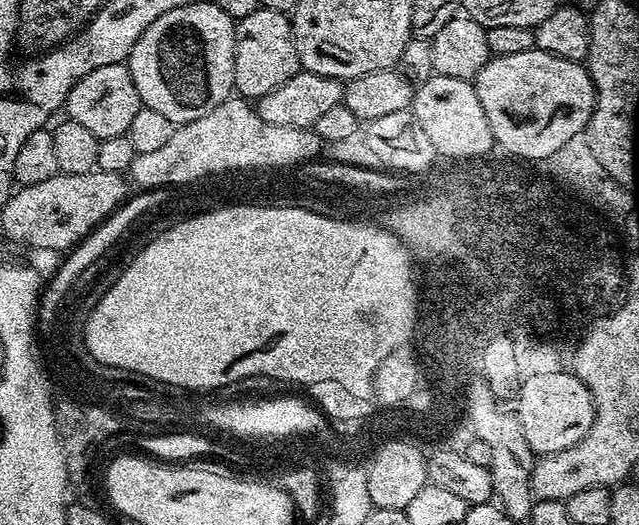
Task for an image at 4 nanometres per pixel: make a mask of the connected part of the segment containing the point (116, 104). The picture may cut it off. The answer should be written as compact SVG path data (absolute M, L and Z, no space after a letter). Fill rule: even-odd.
M116 63L103 65L103 69L91 69L91 73L83 76L65 98L64 110L69 111L68 118L72 122L83 125L87 133L91 133L100 141L124 135L127 125L131 125L135 113L140 111L142 106L126 64Z

